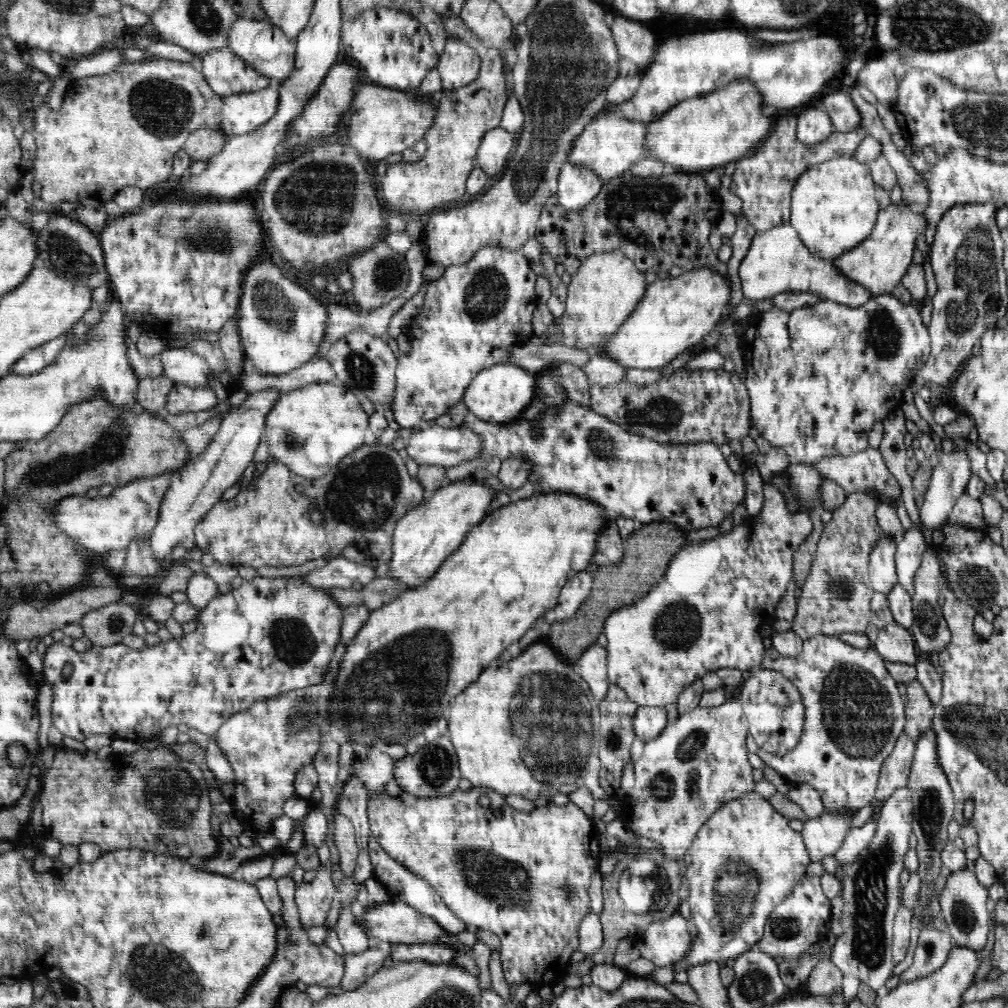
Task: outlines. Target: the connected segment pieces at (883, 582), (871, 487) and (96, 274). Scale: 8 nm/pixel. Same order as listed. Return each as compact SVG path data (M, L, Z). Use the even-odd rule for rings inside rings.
M880 537L869 556L869 577L875 592L888 595L897 584L895 563L897 539Z
M869 446L866 450L862 450L853 456L825 457L818 463L806 464L816 468L826 478L836 481L842 486L847 495L856 491L862 491L874 496L879 501L894 504L900 501L900 484L898 484L898 480L892 476L892 473L888 471L888 467L886 467L886 463L884 463L884 459L882 459L882 453L880 453L879 448L875 450L875 448Z
M52 213L48 224L36 236L37 257L60 278L74 279L76 285L85 285L91 290L109 280L103 250L99 239L72 215Z

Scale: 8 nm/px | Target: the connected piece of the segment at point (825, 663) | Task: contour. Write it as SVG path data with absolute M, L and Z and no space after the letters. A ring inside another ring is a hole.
M820 634L803 640L803 648L795 657L780 655L772 660L766 656L761 668L776 670L794 683L805 706L805 720L801 739L786 754L772 755L762 750L751 737L746 740L749 752L779 772L791 787L811 786L820 795L828 813L842 813L850 809L855 814L869 802L873 803L882 765L894 750L905 727L905 702L898 693L898 682L884 665L884 659L872 648L856 648L837 636Z

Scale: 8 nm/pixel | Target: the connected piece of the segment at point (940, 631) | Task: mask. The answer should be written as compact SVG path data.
M926 548L922 556L922 562L920 562L920 566L918 566L918 570L914 575L915 594L912 597L912 605L914 605L913 611L915 620L912 623L910 631L915 642L915 647L922 657L930 657L932 656L932 652L940 652L944 650L944 648L948 646L952 636L944 618L942 607L938 605L943 578L937 556L938 551Z

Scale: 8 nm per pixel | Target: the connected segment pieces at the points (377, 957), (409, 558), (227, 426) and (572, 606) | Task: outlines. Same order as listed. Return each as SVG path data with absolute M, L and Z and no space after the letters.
M369 948L361 954L344 955L345 971L340 987L346 992L352 992L359 986L362 986L384 962L384 958L391 958L390 950L382 952L382 950Z
M483 480L449 482L438 488L430 500L424 500L412 508L397 522L393 530L389 575L400 582L403 590L410 590L430 580L440 564L463 543L472 527L489 515L490 500L496 492L480 481Z
M274 388L248 394L239 409L224 415L216 436L208 443L204 452L187 464L184 470L173 472L168 488L160 501L156 526L149 536L149 547L155 558L171 562L172 550L184 546L187 553L195 546L195 528L202 517L220 500L222 493L243 476L254 459L256 447L265 434L265 418L272 410L280 394Z
M586 571L578 572L559 591L558 604L548 614L544 614L544 620L548 624L567 619L575 615L576 611L588 599L591 592L593 578Z

